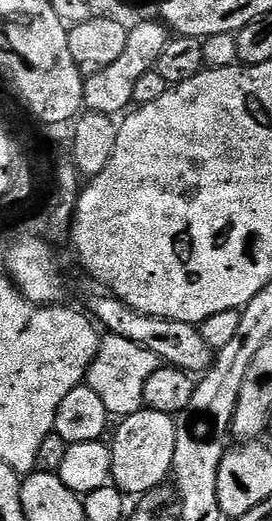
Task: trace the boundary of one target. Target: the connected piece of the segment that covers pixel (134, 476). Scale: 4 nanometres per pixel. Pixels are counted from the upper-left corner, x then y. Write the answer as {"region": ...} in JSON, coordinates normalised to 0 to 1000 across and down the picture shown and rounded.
{"region":[[[533,783],[430,812],[419,850],[401,850],[408,871],[404,916],[415,931],[463,952],[482,948],[548,950],[585,939],[596,925],[629,916],[647,875],[651,808],[629,797]]]}

